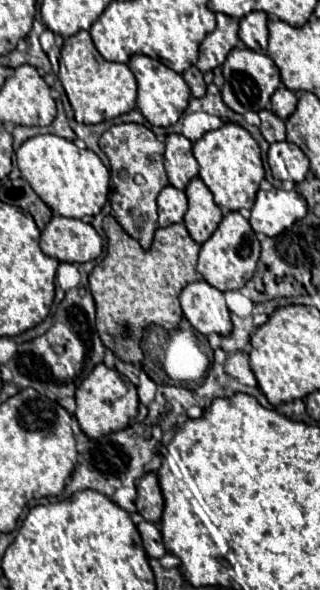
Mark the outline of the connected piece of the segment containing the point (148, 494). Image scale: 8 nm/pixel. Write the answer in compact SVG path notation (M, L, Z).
M153 472L145 474L137 482L137 500L135 500L137 512L151 524L157 524L163 514L163 494L157 482L157 476Z

